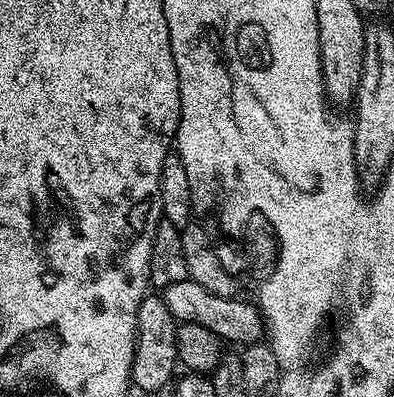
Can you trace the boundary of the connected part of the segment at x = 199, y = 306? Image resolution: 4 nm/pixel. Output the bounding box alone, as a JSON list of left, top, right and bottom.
[161,278,265,348]

